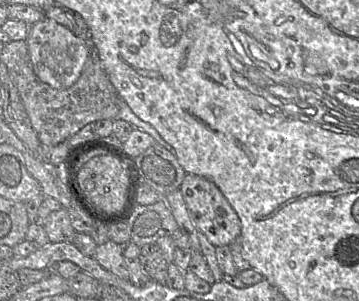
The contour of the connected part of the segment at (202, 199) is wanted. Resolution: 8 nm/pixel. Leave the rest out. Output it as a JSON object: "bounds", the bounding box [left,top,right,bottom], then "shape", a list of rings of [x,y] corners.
{"bounds":[179,174,241,247],"shape":[[[186,174],[179,190],[182,193],[189,216],[196,230],[203,233],[215,247],[229,246],[241,234],[241,222],[219,188],[210,180]]]}

